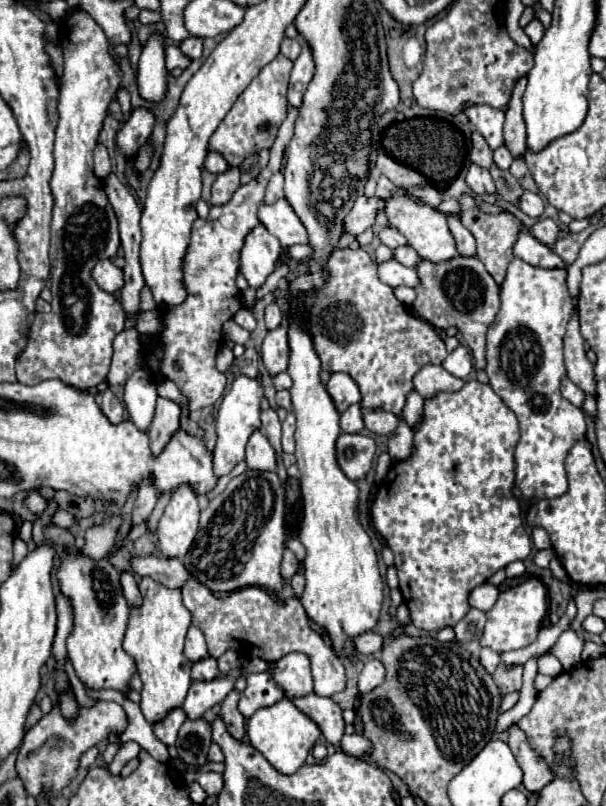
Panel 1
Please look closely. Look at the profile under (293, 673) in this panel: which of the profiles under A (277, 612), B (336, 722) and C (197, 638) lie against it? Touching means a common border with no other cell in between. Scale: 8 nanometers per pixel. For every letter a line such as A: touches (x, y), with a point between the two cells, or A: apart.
A: touches (309, 664)
B: touches (302, 696)
C: apart

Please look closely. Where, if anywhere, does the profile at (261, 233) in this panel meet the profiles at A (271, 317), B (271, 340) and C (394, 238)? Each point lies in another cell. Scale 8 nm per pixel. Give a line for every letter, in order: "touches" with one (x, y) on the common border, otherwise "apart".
A: apart
B: apart
C: apart

